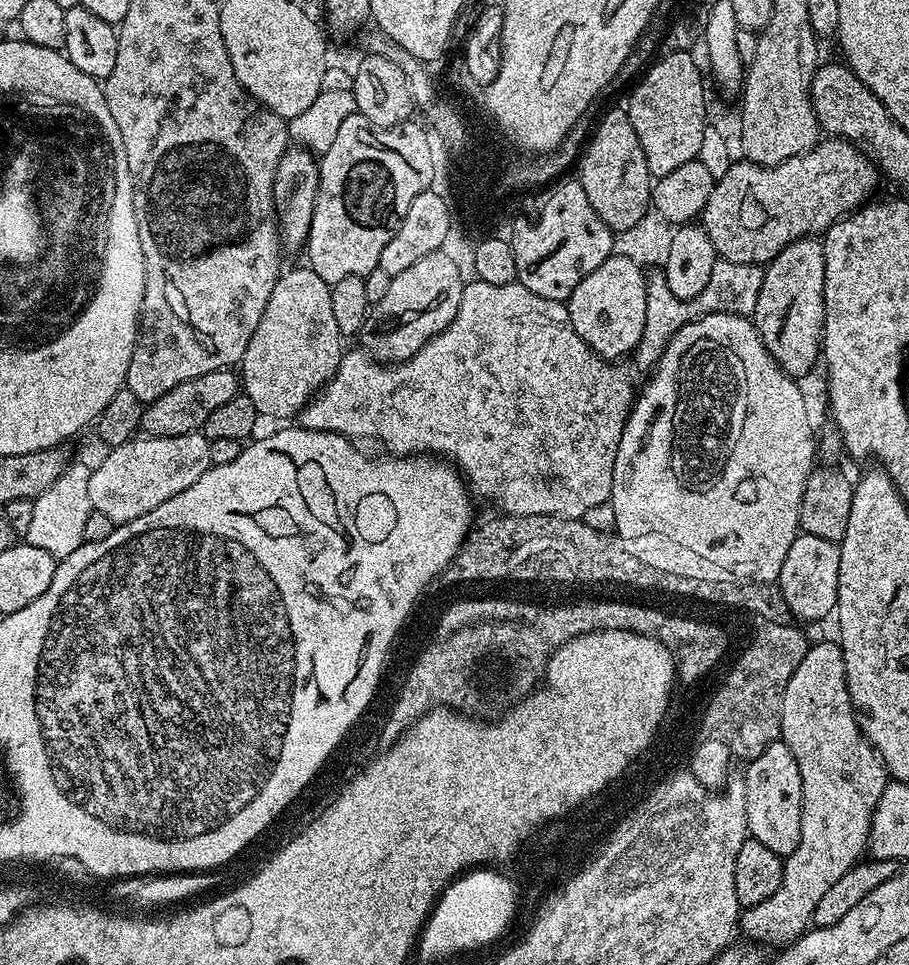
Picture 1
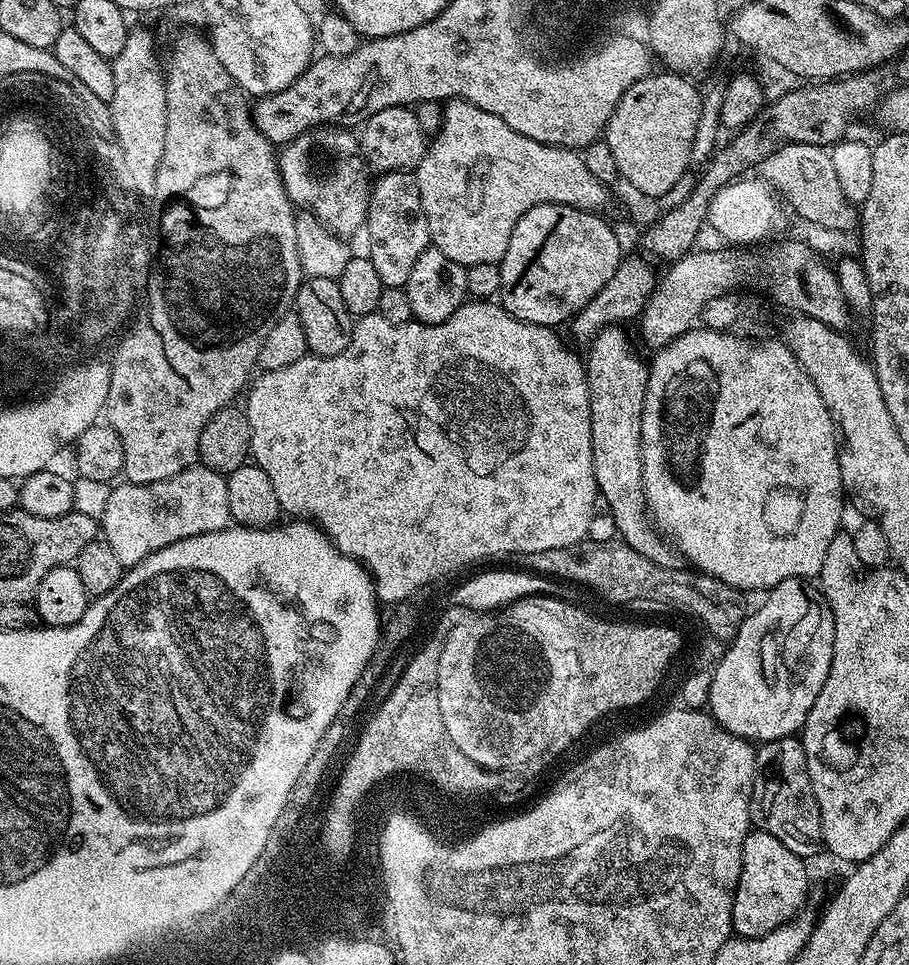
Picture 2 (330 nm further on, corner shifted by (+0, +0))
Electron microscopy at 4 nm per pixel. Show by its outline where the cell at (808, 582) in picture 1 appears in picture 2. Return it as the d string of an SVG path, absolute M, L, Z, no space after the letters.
M787 580L786 582L778 582L778 586L771 588L767 595L761 599L765 600L761 602L760 609L757 612L749 611L745 615L736 635L723 649L723 656L719 663L711 669L713 682L710 684L707 711L720 723L721 728L738 738L749 742L767 742L783 736L796 736L804 727L806 718L810 714L810 706L814 706L814 698L818 698L818 690L822 690L822 686L826 686L826 674L830 674L830 662L834 654L834 618L823 595L815 587L812 587L813 589L807 588L806 585L804 580Z

